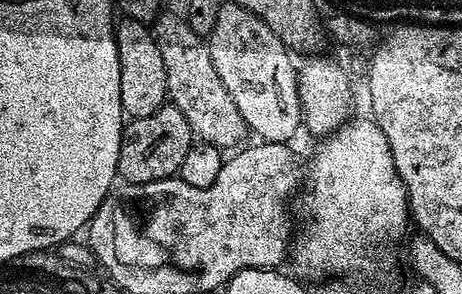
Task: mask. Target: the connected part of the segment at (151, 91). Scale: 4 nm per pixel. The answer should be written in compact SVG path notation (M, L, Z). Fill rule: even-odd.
M121 19L115 25L118 46L118 66L120 67L120 89L122 90L122 110L125 117L137 120L154 114L169 99L165 63L162 62L158 42L153 29L145 21Z

